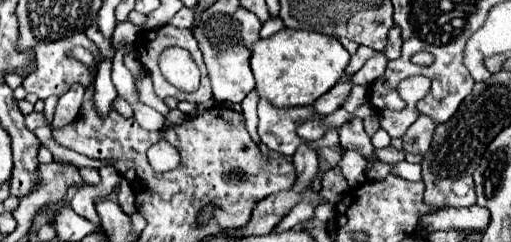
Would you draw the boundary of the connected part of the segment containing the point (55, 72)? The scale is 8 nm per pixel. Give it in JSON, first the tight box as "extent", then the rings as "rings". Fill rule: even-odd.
{"extent":[23,32,99,100],"rings":[[[77,32],[73,36],[57,40],[57,42],[49,42],[49,44],[39,44],[35,46],[35,56],[37,56],[37,70],[33,74],[29,74],[23,80],[23,88],[25,92],[35,92],[41,100],[49,98],[49,96],[63,96],[71,84],[81,82],[83,86],[90,86],[94,83],[94,77],[91,72],[75,58],[71,58],[67,52],[71,52],[75,46],[87,46],[94,54],[95,59],[99,60],[99,51],[95,44],[89,40],[84,32]]]}

